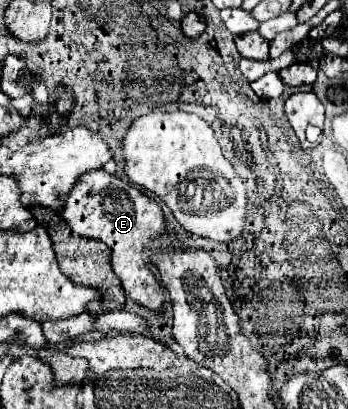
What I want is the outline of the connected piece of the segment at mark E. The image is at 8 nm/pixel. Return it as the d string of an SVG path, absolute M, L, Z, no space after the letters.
M99 168L81 176L77 188L73 188L63 208L63 218L69 224L69 228L79 236L97 238L109 244L111 268L119 276L125 294L139 306L147 308L151 314L163 314L163 288L157 276L153 274L153 266L143 256L147 246L165 232L163 212L151 196Z

